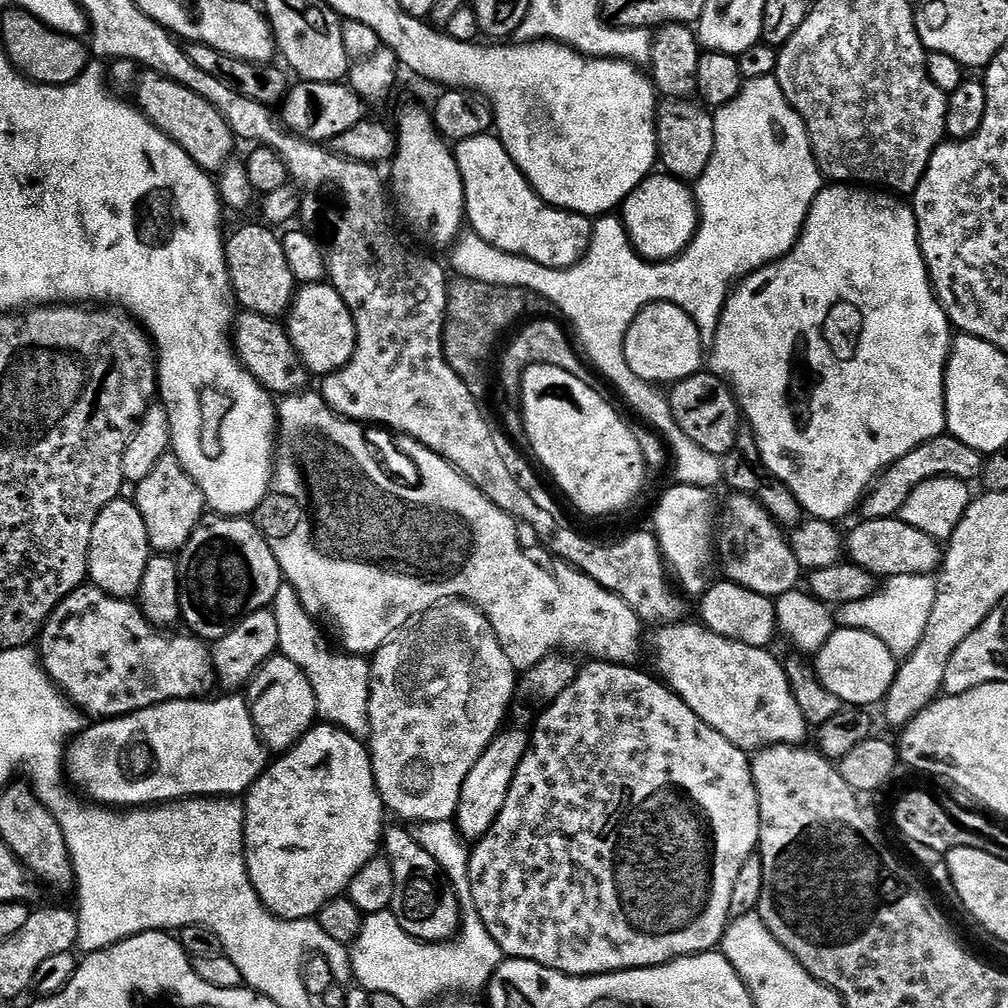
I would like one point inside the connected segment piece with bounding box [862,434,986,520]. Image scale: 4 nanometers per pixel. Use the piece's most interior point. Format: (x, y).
(946, 455)

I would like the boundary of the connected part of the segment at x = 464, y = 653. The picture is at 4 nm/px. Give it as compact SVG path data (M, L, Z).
M445 602L436 605L411 626L399 631L388 640L371 657L372 677L370 678L370 708L368 710L368 737L366 747L372 757L372 773L376 779L376 788L380 792L380 800L385 809L404 820L416 820L420 824L452 820L456 815L456 807L462 794L462 782L466 782L466 774L474 770L474 762L482 758L482 754L490 746L497 732L505 727L504 715L512 704L512 695L518 692L518 670L506 658L490 622L473 604L463 602Z

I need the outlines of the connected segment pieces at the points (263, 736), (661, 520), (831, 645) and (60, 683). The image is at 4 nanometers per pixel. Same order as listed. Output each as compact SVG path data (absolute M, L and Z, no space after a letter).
M279 654L260 666L259 672L247 685L246 699L252 710L252 721L256 733L260 735L260 742L269 753L276 752L272 754L283 754L293 748L318 720L314 690L306 674L302 674L302 670L298 670L290 658Z
M673 483L671 487L669 492L661 494L660 509L657 510L651 527L658 533L660 552L664 555L667 571L674 574L675 583L677 585L680 583L693 598L699 598L710 587L710 579L708 580L709 493L693 484Z
M837 627L820 652L814 656L816 676L844 706L879 705L896 677L897 657L874 634L857 628Z
M95 586L75 588L50 614L38 637L38 660L45 676L85 717L128 716L171 700L198 700L209 695L217 679L209 645L191 634L167 636L151 624L139 603L111 596Z

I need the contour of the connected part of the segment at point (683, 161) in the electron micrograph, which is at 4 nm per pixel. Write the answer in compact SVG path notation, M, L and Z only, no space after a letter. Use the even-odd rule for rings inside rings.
M685 99L663 101L656 109L656 150L663 171L678 180L695 182L706 170L714 154L713 115L699 103Z

